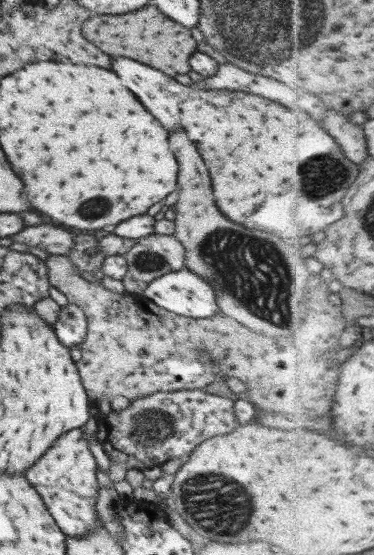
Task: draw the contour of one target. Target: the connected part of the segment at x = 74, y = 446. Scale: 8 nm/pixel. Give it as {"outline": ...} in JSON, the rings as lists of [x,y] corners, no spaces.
{"outline":[[[80,428],[71,429],[56,438],[51,448],[44,452],[23,474],[30,485],[41,495],[58,527],[70,537],[91,534],[98,523],[96,498],[98,479],[96,459]]]}

